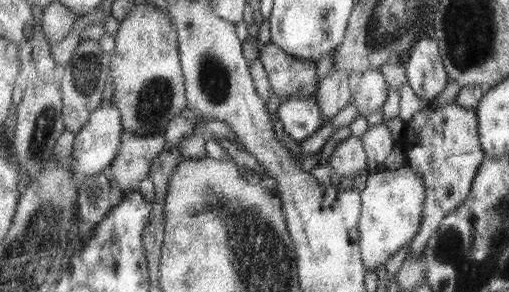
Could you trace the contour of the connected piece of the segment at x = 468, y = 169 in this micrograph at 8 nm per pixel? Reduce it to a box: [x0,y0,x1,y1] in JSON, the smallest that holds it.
[402,101,486,255]

